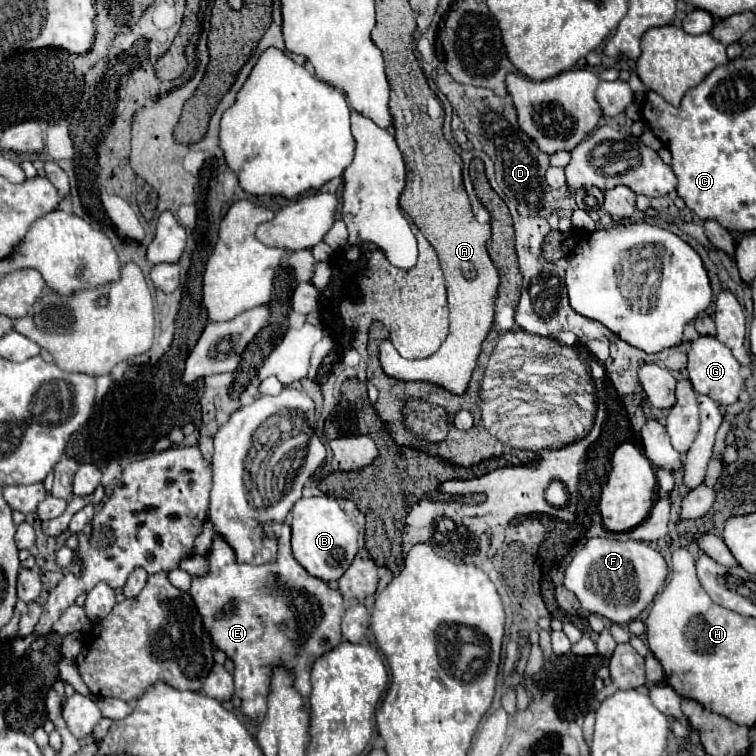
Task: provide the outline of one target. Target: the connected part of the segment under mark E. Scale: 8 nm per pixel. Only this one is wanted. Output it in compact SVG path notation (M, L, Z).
M286 521L262 523L262 535L278 541L276 561L250 565L238 563L228 541L220 533L214 533L212 547L206 555L208 573L192 575L188 589L212 645L224 651L234 663L234 693L242 699L240 713L250 719L252 725L260 725L266 715L272 671L276 667L292 671L292 687L308 701L310 669L318 657L342 643L340 621L346 611L340 591L310 575L292 557L290 525Z

